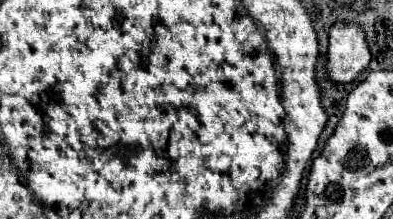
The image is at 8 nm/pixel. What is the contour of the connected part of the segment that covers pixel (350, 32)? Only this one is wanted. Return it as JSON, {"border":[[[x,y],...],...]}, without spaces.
{"border":[[[336,23],[330,29],[328,73],[336,83],[350,83],[372,59],[366,33],[358,23]]]}

